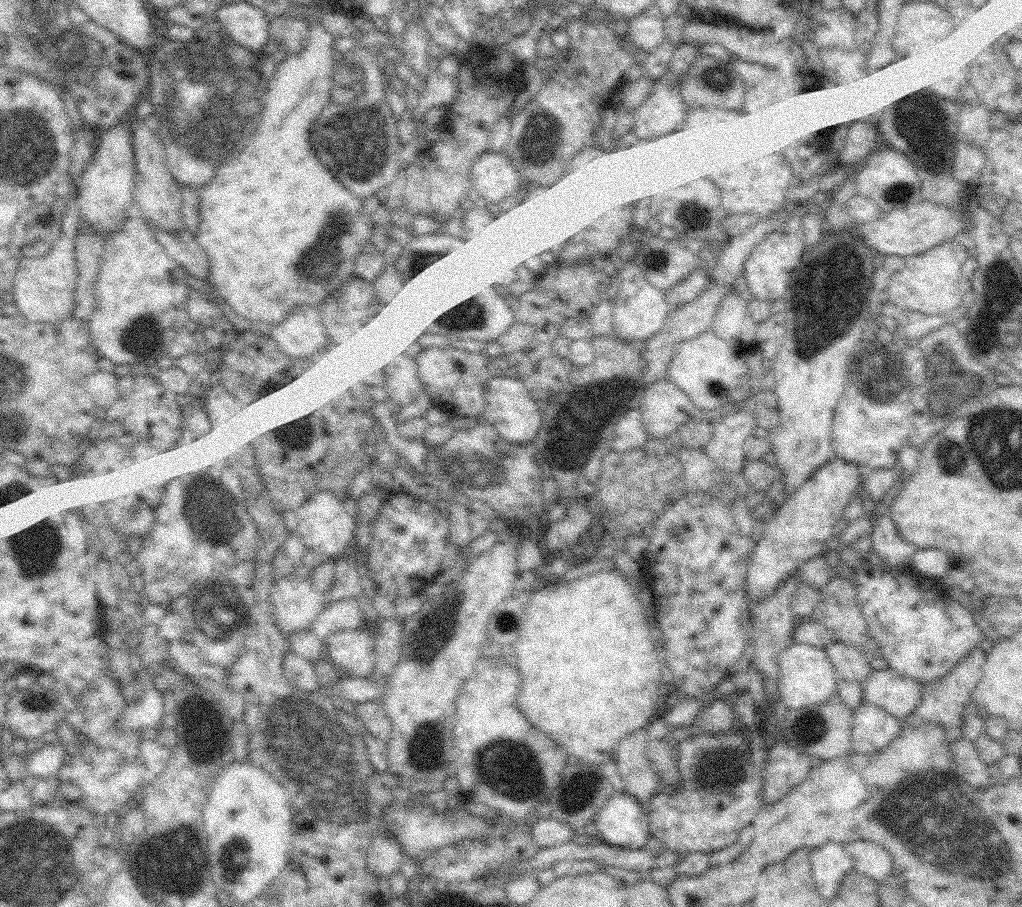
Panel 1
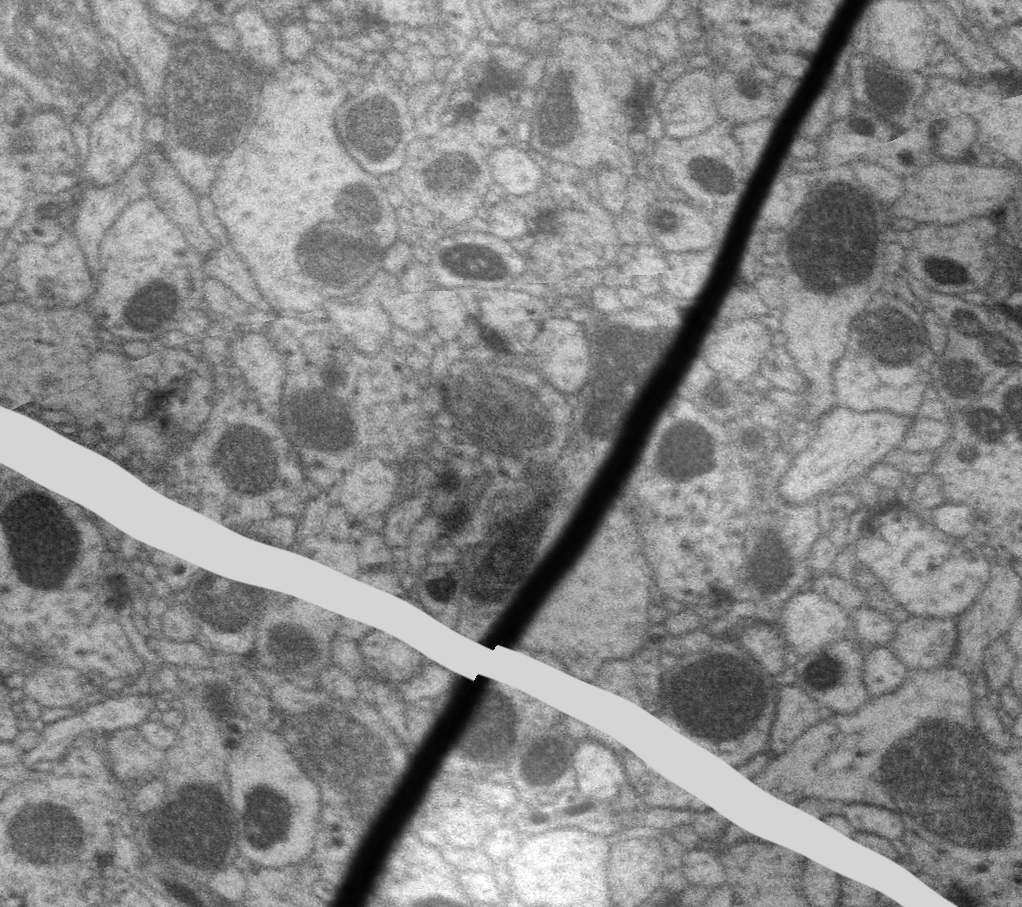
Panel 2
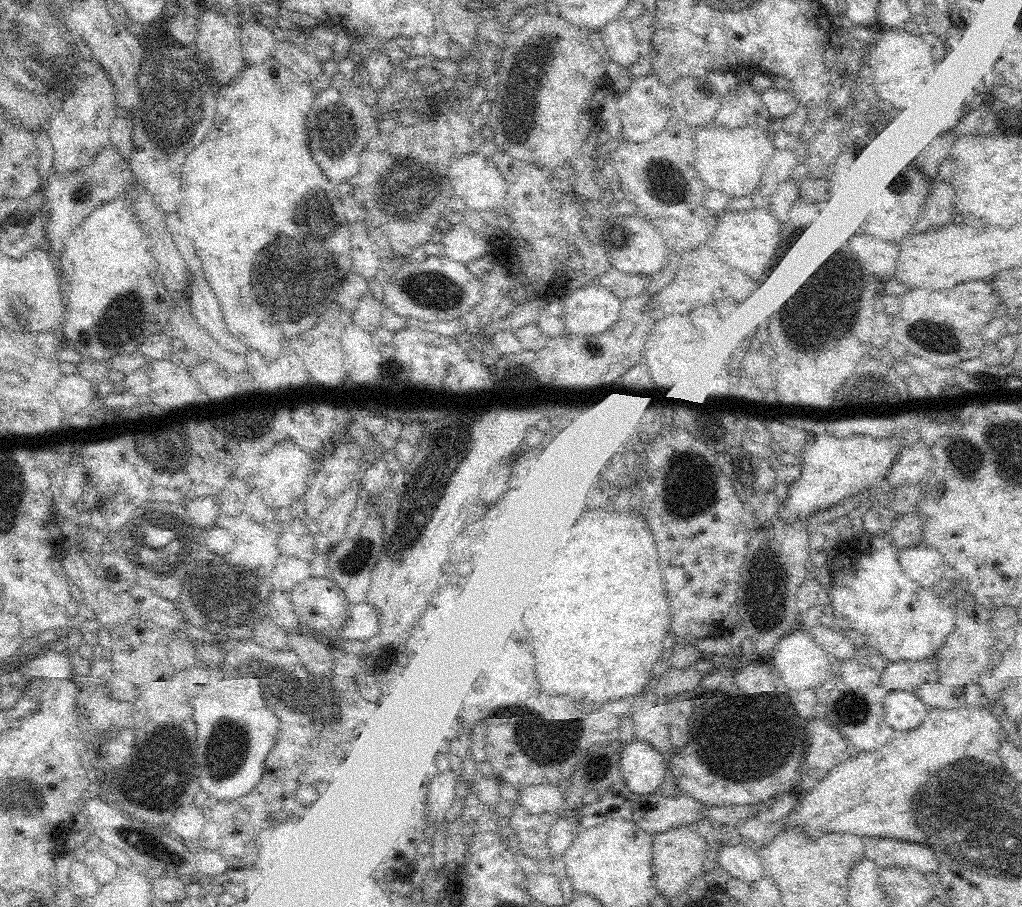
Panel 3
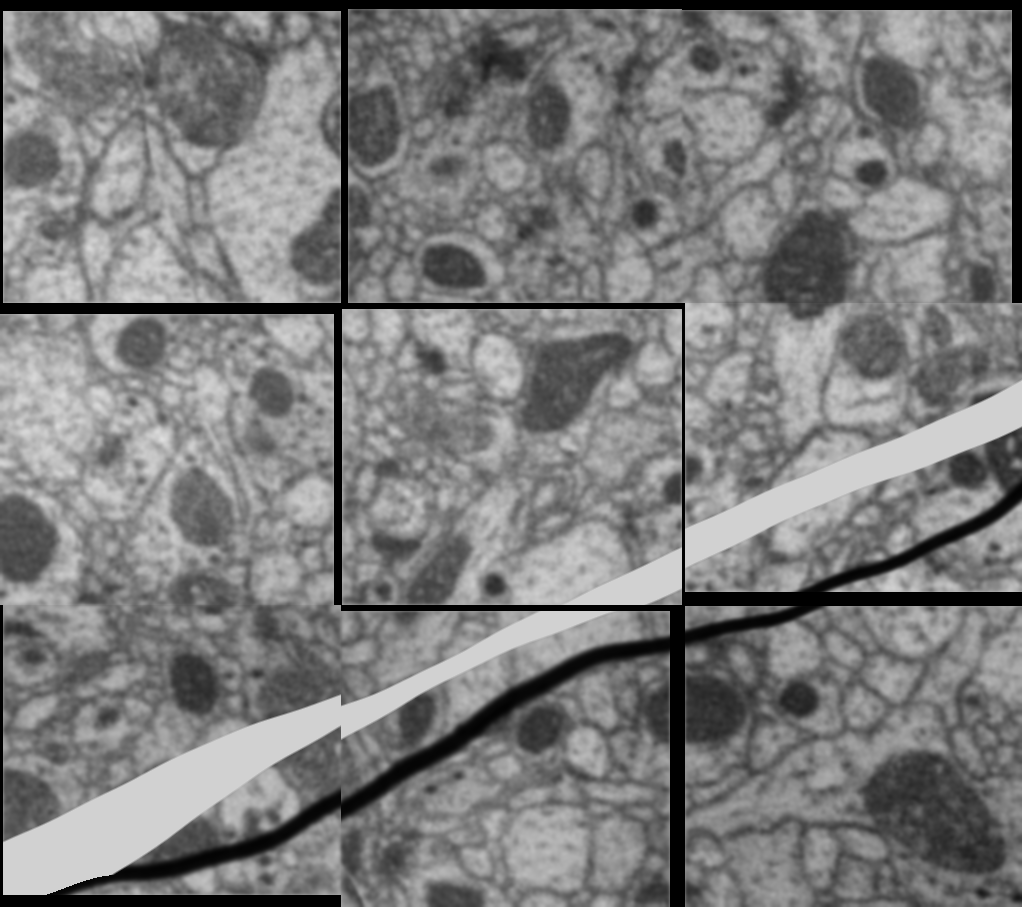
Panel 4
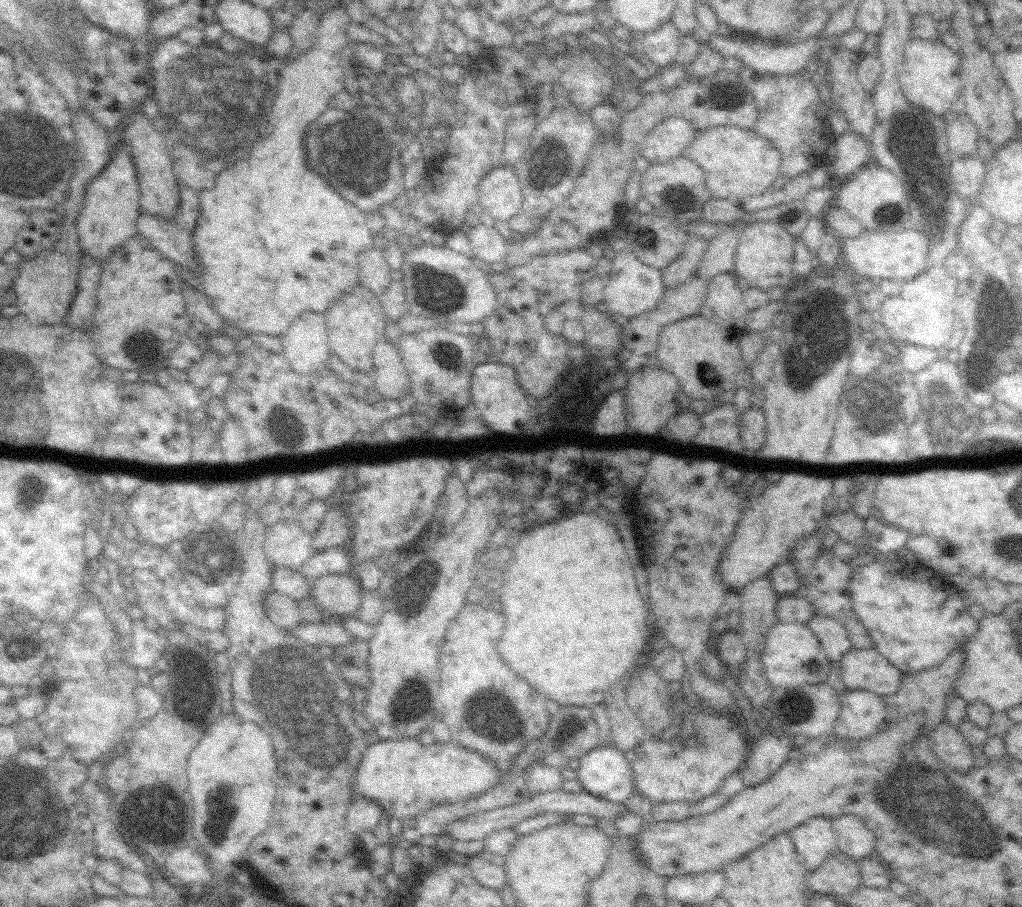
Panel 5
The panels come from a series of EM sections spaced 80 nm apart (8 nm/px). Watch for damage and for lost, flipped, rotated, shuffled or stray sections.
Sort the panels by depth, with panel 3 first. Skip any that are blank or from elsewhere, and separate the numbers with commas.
3, 2, 4, 1, 5

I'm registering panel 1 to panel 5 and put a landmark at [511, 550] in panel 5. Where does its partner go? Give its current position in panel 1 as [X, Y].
[522, 609]

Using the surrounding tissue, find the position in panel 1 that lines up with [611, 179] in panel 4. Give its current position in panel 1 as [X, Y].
[625, 232]

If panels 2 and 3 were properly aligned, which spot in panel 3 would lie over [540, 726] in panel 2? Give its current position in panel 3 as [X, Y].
[596, 736]

